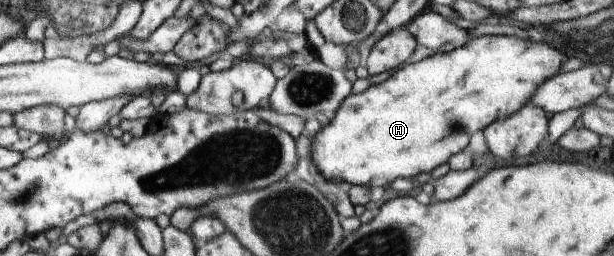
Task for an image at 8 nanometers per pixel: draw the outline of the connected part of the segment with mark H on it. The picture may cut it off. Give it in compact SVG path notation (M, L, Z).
M507 35L479 36L470 39L448 52L438 52L437 54L427 56L415 63L404 65L401 69L396 70L393 75L377 83L377 85L368 86L362 93L349 94L341 101L341 105L339 105L329 123L313 135L309 159L311 159L313 167L319 171L319 175L321 175L323 179L337 182L345 188L353 185L363 185L363 187L367 186L369 188L385 188L393 179L397 179L397 177L407 177L407 179L409 179L409 177L415 177L415 175L419 175L419 173L429 173L434 167L447 163L448 159L453 154L461 152L466 147L469 137L471 137L475 131L481 131L485 125L488 126L498 119L509 117L511 113L517 111L517 109L521 109L526 103L529 103L531 95L535 93L535 89L537 89L545 79L557 75L560 65L565 61L567 61L565 52L555 49L555 47L543 41L521 39Z

